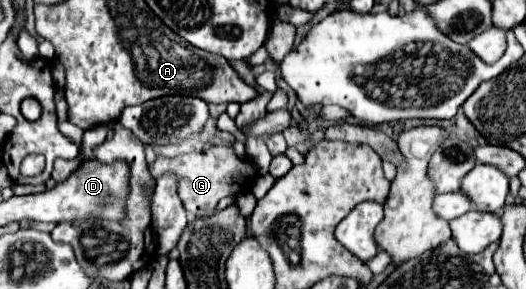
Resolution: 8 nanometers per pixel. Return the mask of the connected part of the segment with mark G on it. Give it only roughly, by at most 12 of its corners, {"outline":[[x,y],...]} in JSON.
{"outline":[[231,146],[175,158],[157,156],[155,178],[177,176],[195,216],[249,190],[257,174]]}

